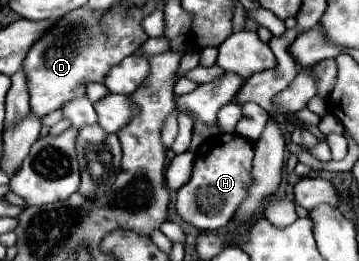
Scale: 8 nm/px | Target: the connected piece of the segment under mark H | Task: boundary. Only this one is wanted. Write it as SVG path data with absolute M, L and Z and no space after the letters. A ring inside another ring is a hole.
M220 133L220 135L208 137L198 147L198 151L196 151L192 179L178 191L178 197L176 197L176 211L178 211L178 215L186 223L190 223L192 227L196 227L198 231L216 231L216 229L226 227L230 223L230 219L234 217L236 207L246 197L246 187L250 185L252 159L254 159L254 147L252 147L252 143L248 139L242 139L242 135L236 135L236 133Z

